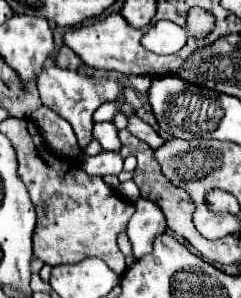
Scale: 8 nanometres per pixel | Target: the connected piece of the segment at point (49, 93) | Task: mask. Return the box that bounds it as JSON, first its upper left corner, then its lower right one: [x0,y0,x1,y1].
[37,62,123,148]

